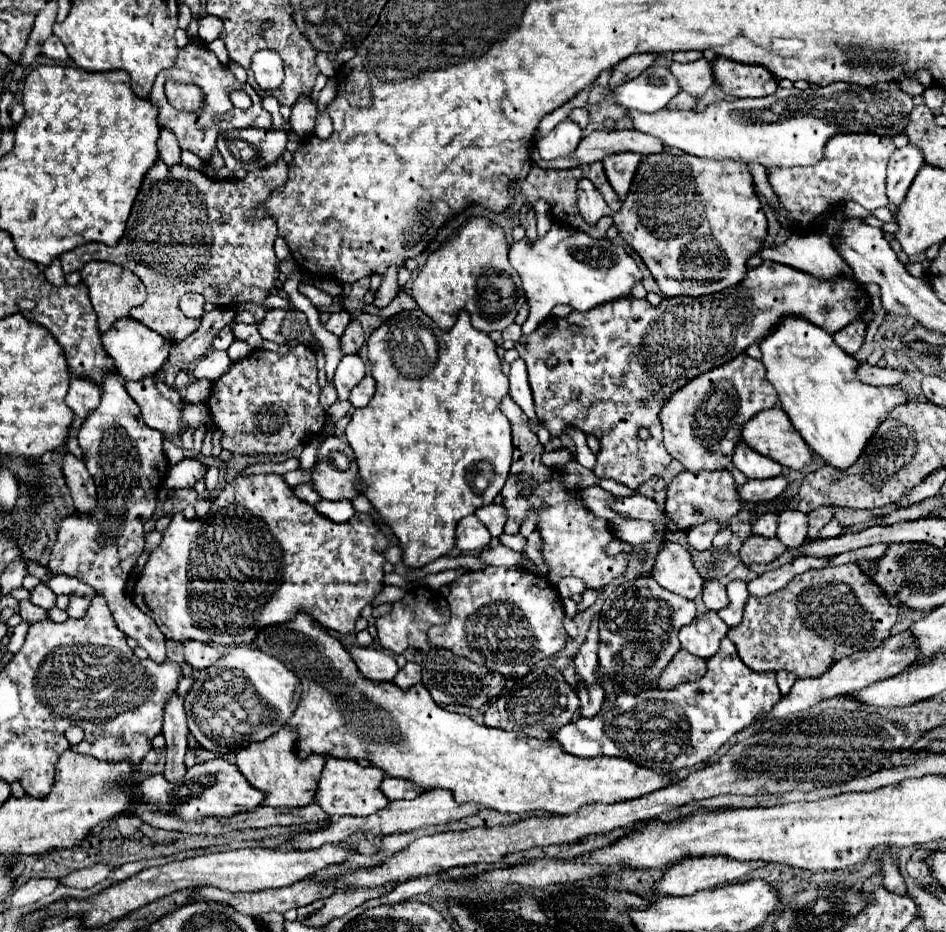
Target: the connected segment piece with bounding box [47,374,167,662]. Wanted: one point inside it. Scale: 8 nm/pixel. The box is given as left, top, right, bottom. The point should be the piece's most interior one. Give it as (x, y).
(126, 459)

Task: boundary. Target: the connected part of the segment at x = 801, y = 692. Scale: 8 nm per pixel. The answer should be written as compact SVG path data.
M909 630L893 634L887 640L883 640L883 644L877 646L875 650L871 650L871 652L861 652L861 654L855 654L855 656L839 660L839 664L833 664L819 680L797 680L795 688L787 696L783 696L781 702L775 704L775 708L767 716L785 718L785 716L797 714L801 710L807 710L807 708L815 706L817 702L823 702L823 700L829 700L829 698L837 698L841 694L857 690L857 688L865 688L867 684L873 684L875 680L881 680L881 678L887 678L887 676L895 676L903 668L913 664L917 654L919 654L919 646L915 644L915 636L911 636Z

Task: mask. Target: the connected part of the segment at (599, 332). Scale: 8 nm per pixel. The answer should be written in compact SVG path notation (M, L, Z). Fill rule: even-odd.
M765 260L761 266L751 268L741 284L707 296L663 298L659 306L651 306L647 300L623 296L619 300L601 304L599 308L591 308L591 312L571 312L567 318L551 316L527 336L527 344L515 344L515 350L527 364L529 384L535 400L535 414L539 422L549 430L551 438L559 438L567 430L567 426L573 426L583 434L593 434L601 444L595 462L595 476L611 478L619 484L629 486L631 490L637 490L643 482L659 476L673 460L663 446L659 412L667 398L671 398L679 388L683 388L689 380L705 374L707 370L723 366L725 362L743 354L751 344L765 340L783 318L805 318L807 322L827 330L829 334L835 334L857 316L863 316L867 306L867 292L851 278L837 276L835 280L815 280L813 276L807 276L799 270L791 270L783 264ZM569 326L579 326L579 332L571 332ZM549 356L555 356L559 360L555 368L549 368L545 364ZM639 428L649 430L649 440L641 440L637 436Z

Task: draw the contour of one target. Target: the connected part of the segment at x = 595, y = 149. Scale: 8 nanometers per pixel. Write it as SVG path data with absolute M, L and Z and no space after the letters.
M601 130L601 132L591 132L585 136L579 144L579 148L569 156L569 158L557 158L551 164L545 164L543 168L575 168L583 164L593 164L605 160L609 154L619 154L619 152L639 152L643 156L647 154L659 154L663 152L665 144L655 138L647 136L635 130Z

